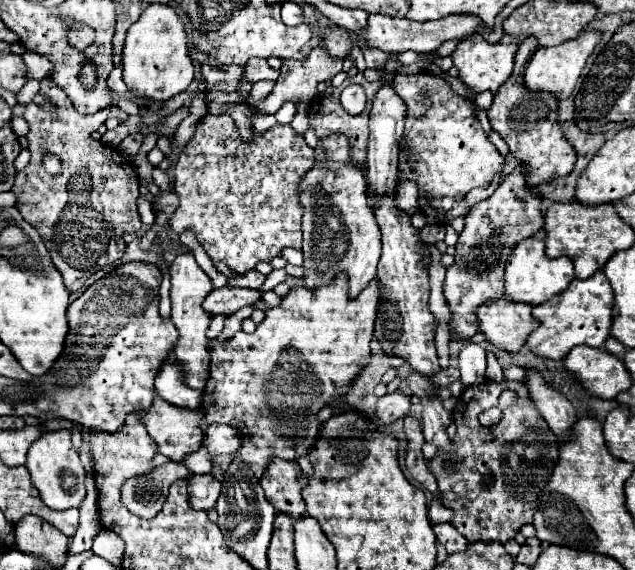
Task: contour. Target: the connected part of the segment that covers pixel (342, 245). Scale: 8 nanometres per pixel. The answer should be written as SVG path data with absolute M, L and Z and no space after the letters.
M332 134L318 142L316 164L300 184L300 200L306 208L302 218L304 230L304 286L320 288L330 284L338 274L348 276L348 298L354 300L370 280L376 278L380 258L380 230L374 212L366 202L364 172L348 164L350 146L342 134Z

